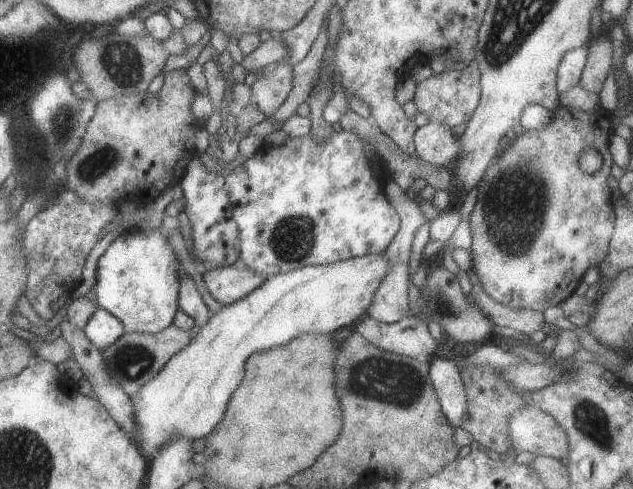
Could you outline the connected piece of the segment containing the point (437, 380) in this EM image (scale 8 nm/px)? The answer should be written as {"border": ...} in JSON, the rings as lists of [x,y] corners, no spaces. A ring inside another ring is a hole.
{"border":[[[436,357],[428,362],[428,375],[434,388],[441,413],[452,427],[459,427],[466,409],[463,381],[454,360]]]}

